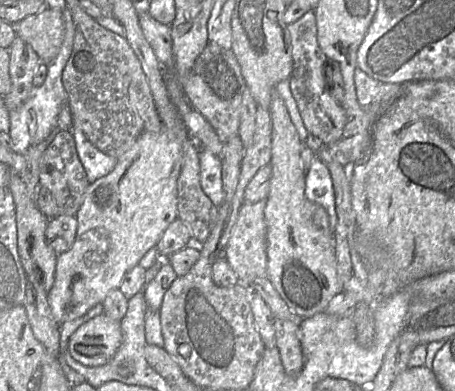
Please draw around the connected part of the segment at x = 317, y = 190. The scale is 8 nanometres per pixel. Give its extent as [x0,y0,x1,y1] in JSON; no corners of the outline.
[305,153,337,231]

